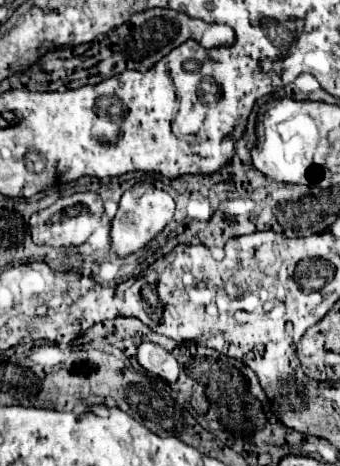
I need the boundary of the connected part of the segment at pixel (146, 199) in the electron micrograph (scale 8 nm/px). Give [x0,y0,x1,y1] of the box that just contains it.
[111,183,175,257]

